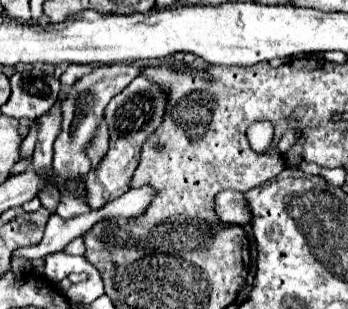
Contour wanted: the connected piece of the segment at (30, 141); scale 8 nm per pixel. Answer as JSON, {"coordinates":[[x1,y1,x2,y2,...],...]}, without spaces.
{"coordinates":[[35,120,35,122,36,123,33,124,28,136,26,136,26,138,22,142,20,149,20,160,30,157,34,151,37,140,36,130,38,130,38,120]]}

